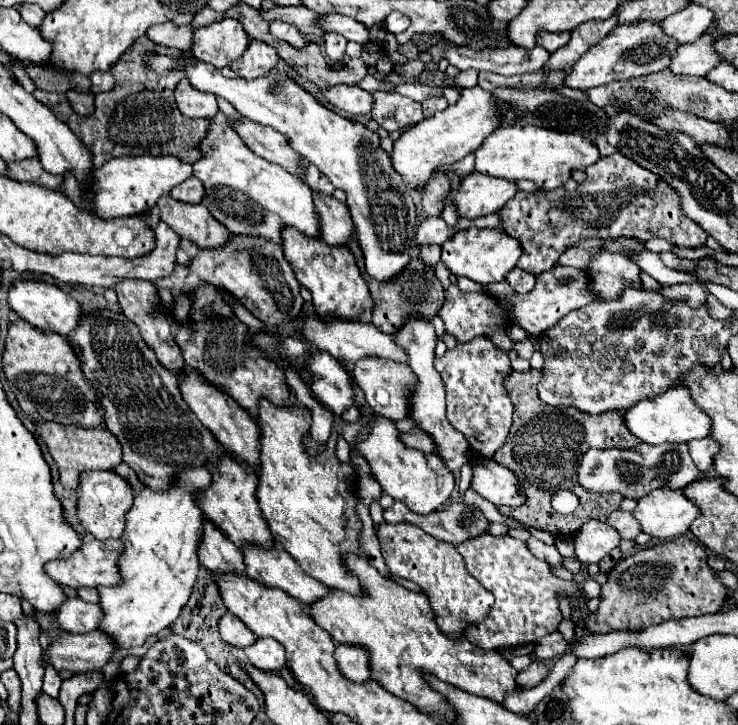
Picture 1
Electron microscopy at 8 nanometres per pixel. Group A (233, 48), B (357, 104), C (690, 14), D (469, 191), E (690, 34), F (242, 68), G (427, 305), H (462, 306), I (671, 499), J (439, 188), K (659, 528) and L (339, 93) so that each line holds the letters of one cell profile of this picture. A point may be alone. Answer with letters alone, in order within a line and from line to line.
A
B L
C E
D
F
G
H
I K
J

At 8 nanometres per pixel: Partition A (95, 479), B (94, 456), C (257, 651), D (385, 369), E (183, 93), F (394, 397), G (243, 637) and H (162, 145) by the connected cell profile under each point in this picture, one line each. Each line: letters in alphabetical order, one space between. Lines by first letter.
A
B
C
D F
E
G
H

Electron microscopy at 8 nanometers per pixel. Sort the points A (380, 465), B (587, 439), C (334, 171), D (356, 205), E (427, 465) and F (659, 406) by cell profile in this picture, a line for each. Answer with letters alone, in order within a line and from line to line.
A E
B
C D
F

